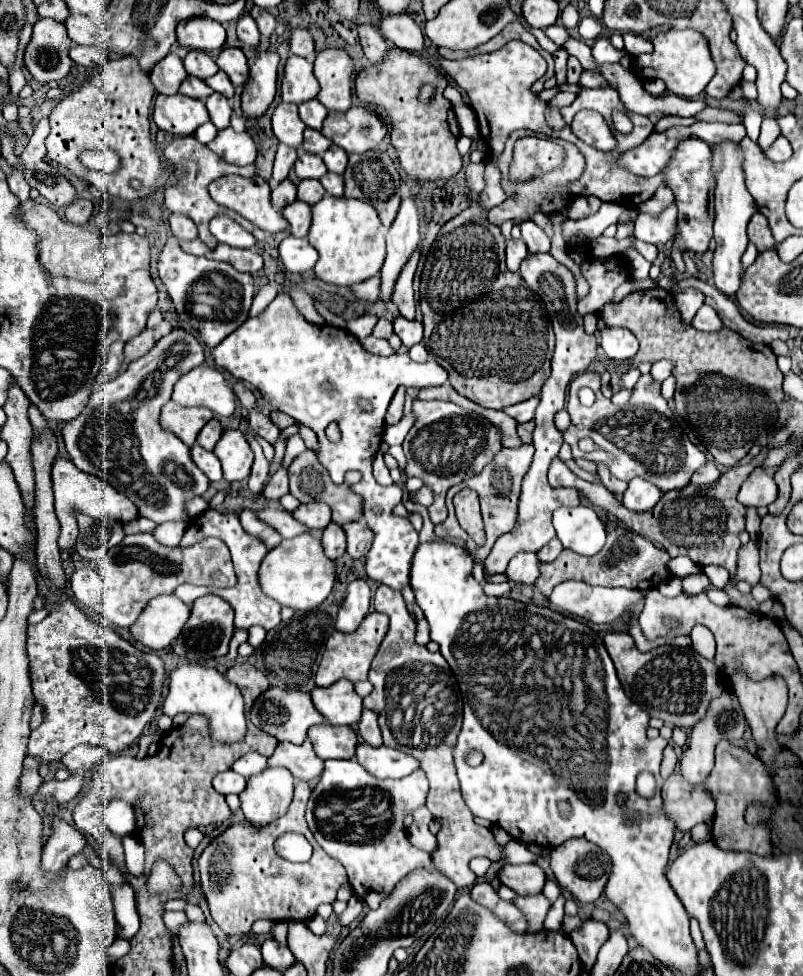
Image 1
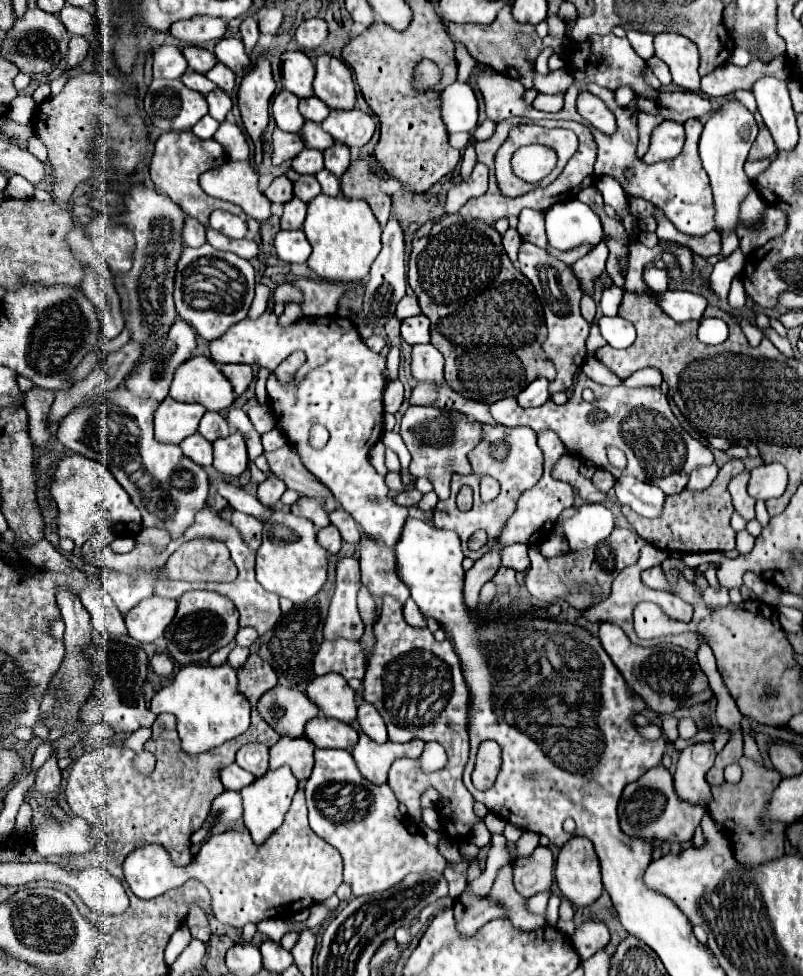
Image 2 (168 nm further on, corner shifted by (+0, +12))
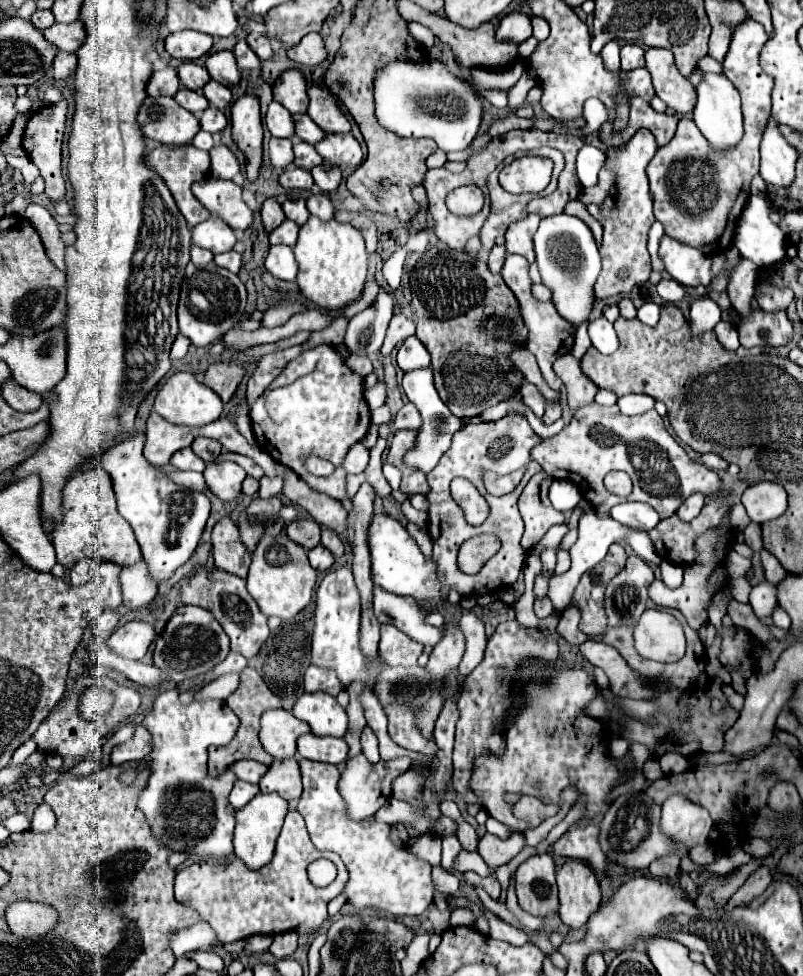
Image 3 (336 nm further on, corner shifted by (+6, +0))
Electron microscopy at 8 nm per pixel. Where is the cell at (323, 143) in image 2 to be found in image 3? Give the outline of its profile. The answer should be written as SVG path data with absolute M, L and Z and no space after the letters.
M296 141L296 145L294 145L294 155L296 155L294 165L302 167L302 169L308 169L308 171L310 171L312 167L324 163L324 159L322 159L322 157L318 155L318 151L314 149L314 145L304 143L304 141Z

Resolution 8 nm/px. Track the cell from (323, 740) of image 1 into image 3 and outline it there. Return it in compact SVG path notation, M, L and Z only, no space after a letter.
M306 733L298 737L298 755L304 759L340 765L348 757L348 745L338 737L318 737L314 733Z

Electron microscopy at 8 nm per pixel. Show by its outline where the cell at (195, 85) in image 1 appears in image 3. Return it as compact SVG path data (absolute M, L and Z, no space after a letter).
M182 87L182 89L176 93L174 99L176 99L184 109L192 111L194 115L200 115L200 113L208 107L208 101L206 101L206 97L204 97L200 91L190 91L190 89L186 89L186 87Z

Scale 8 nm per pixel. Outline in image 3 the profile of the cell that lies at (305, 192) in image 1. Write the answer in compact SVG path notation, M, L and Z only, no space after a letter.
M304 197L284 201L284 203L282 203L282 209L284 209L286 217L292 219L292 221L296 221L298 225L302 225L304 221L308 221L308 217L310 217L310 211L308 211L308 207L306 207L306 199L304 199Z

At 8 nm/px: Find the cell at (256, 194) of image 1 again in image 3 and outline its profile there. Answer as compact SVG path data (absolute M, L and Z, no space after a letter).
M204 179L192 185L194 197L232 229L248 229L254 221L252 209L242 199L242 187L226 179Z

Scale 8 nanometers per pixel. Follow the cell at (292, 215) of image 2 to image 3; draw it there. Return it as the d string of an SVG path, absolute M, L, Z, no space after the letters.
M286 219L282 225L278 225L278 227L270 233L270 245L290 245L290 247L292 247L292 245L296 243L298 231L300 231L300 227L298 227L294 221Z

